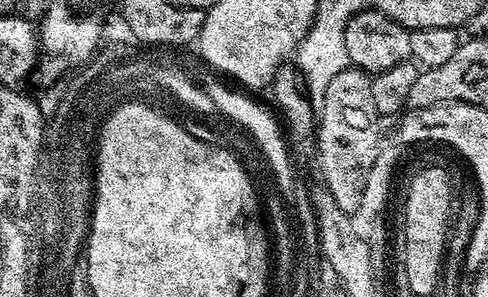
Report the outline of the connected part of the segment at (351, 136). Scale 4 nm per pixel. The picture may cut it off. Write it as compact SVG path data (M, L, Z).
M344 68L342 74L337 74L334 82L326 86L326 94L320 102L322 118L319 117L316 128L320 170L338 212L352 212L358 208L368 174L382 147L380 117L371 94L372 79L360 68Z

